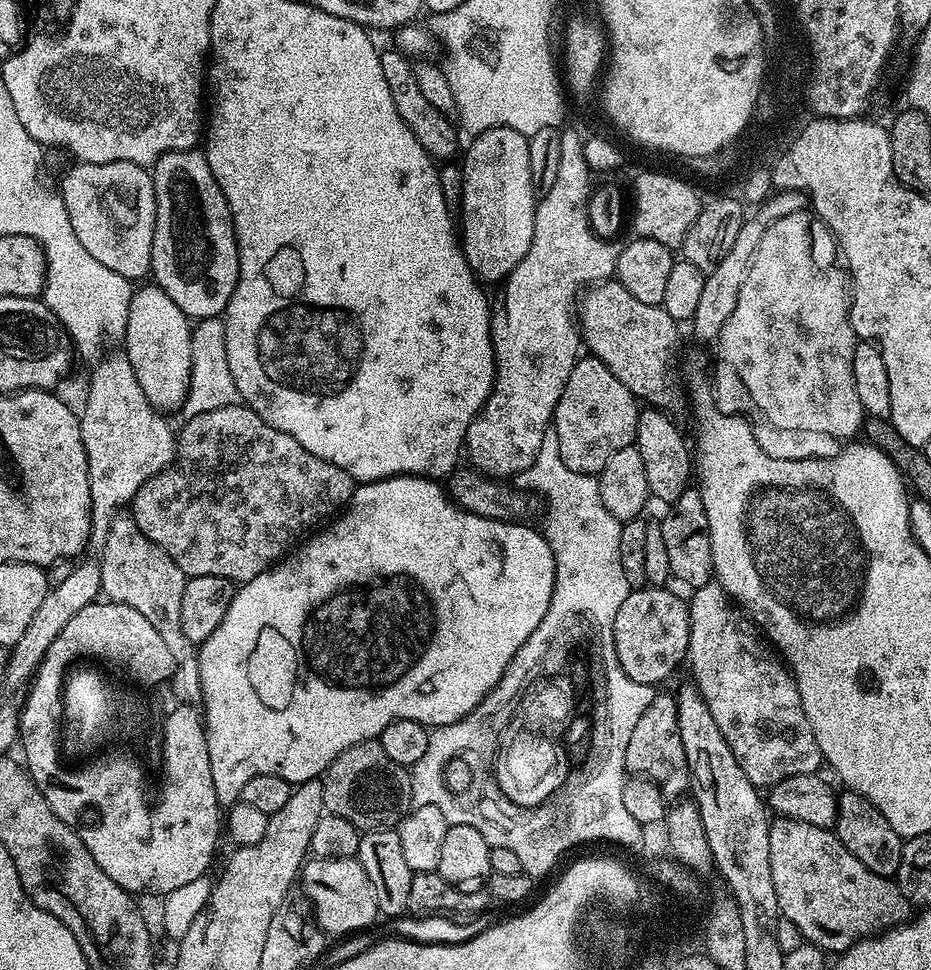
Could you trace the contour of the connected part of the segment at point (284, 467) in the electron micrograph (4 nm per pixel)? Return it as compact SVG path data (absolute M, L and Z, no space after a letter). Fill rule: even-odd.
M237 402L222 406L220 409L209 410L198 414L196 417L187 418L183 423L184 429L179 429L176 437L176 459L161 472L154 474L154 478L150 478L142 485L138 494L132 500L130 515L137 522L142 534L160 546L178 564L188 578L193 576L217 576L233 581L237 585L247 584L258 574L268 571L285 554L291 553L309 533L319 529L329 518L335 517L351 501L354 481L350 474L346 474L346 470L310 454L310 450L306 450L306 446L302 446L302 442L298 442L294 438L290 438L290 434L270 426L253 408L249 408L243 403Z

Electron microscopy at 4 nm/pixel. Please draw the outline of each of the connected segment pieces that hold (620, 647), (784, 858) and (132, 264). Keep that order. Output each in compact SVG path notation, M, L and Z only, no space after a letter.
M645 586L629 591L626 602L614 618L614 648L622 670L634 678L653 686L660 683L681 663L685 663L690 642L690 614L688 600L671 592L668 586Z
M773 819L770 823L770 874L774 874L774 891L778 894L781 917L794 922L794 926L798 926L798 930L804 935L805 941L818 946L826 954L842 953L866 936L878 936L881 932L886 932L890 928L897 928L899 924L905 923L910 916L909 902L902 894L900 887L896 885L895 879L882 874L874 874L874 870L866 870L866 866L862 866L862 862L858 862L858 858L854 858L854 854L850 854L850 850L846 850L846 846L842 846L842 842L836 837L835 831L827 828L810 826L806 822L798 822L797 820Z
M79 161L73 163L73 167L63 176L60 188L58 187L59 195L62 196L64 205L68 215L71 218L71 225L74 228L74 232L78 237L78 242L85 247L88 254L93 255L98 262L102 263L102 266L109 267L116 274L122 274L127 280L138 282L142 276L148 276L152 267L153 256L153 236L156 229L156 199L154 198L154 188L151 171L143 165L132 162L112 162L112 163L86 163Z

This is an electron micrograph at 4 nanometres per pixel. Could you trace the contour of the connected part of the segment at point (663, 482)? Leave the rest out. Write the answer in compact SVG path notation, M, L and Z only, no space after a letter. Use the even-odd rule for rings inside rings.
M645 407L638 418L634 447L642 454L642 467L646 469L646 486L653 501L661 500L664 506L670 506L693 483L694 456L690 444L684 441L680 428L673 417L656 407Z

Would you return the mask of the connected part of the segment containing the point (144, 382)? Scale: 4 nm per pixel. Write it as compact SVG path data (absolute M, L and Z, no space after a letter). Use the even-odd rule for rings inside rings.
M159 285L139 287L133 293L122 346L125 356L134 367L142 392L159 411L179 409L186 400L191 382L191 344L192 326L189 317Z

